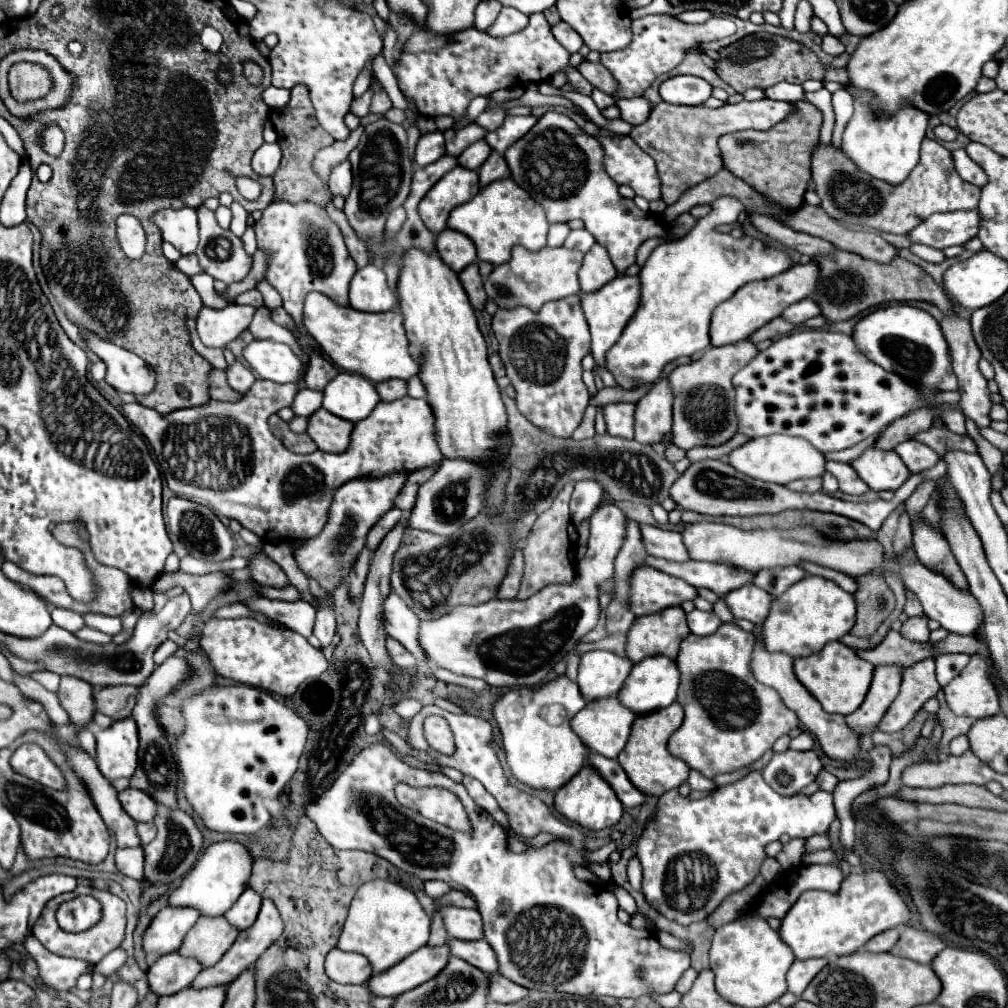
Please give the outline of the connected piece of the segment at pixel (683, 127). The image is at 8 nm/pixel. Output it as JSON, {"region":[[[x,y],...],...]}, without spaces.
{"region":[[[741,100],[737,104],[725,104],[721,108],[705,108],[705,106],[673,106],[667,102],[661,102],[653,108],[649,120],[645,124],[639,124],[631,130],[631,138],[635,144],[647,152],[655,164],[661,178],[661,198],[665,204],[675,204],[679,196],[701,184],[703,180],[711,178],[723,168],[721,152],[717,148],[717,138],[727,132],[739,132],[739,130],[769,130],[775,124],[783,122],[795,108],[789,102],[779,100],[755,100],[747,102]]]}

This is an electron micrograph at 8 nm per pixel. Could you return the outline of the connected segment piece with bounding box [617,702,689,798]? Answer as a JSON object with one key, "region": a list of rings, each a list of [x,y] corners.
{"region":[[[673,702],[669,708],[663,708],[659,712],[651,712],[647,716],[637,716],[631,726],[629,742],[625,744],[625,748],[621,750],[617,760],[623,766],[627,778],[635,784],[635,788],[647,796],[659,798],[667,790],[679,788],[689,776],[689,766],[683,760],[673,758],[667,752],[667,740],[681,726],[681,722],[683,722],[683,708],[677,702]]]}

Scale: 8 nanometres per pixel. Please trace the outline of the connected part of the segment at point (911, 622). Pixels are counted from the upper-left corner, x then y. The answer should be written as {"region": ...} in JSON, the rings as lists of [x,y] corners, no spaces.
{"region":[[[923,614],[923,616],[913,616],[913,618],[907,618],[903,622],[903,628],[901,628],[901,634],[907,636],[909,640],[915,640],[915,642],[923,642],[923,640],[929,640],[929,618]]]}

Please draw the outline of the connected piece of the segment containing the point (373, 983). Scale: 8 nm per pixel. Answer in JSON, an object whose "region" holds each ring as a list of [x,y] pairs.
{"region":[[[423,946],[405,960],[401,960],[397,966],[389,968],[387,972],[375,974],[367,980],[367,988],[375,996],[399,996],[435,976],[439,970],[443,970],[443,964],[447,964],[449,948],[443,946]]]}

